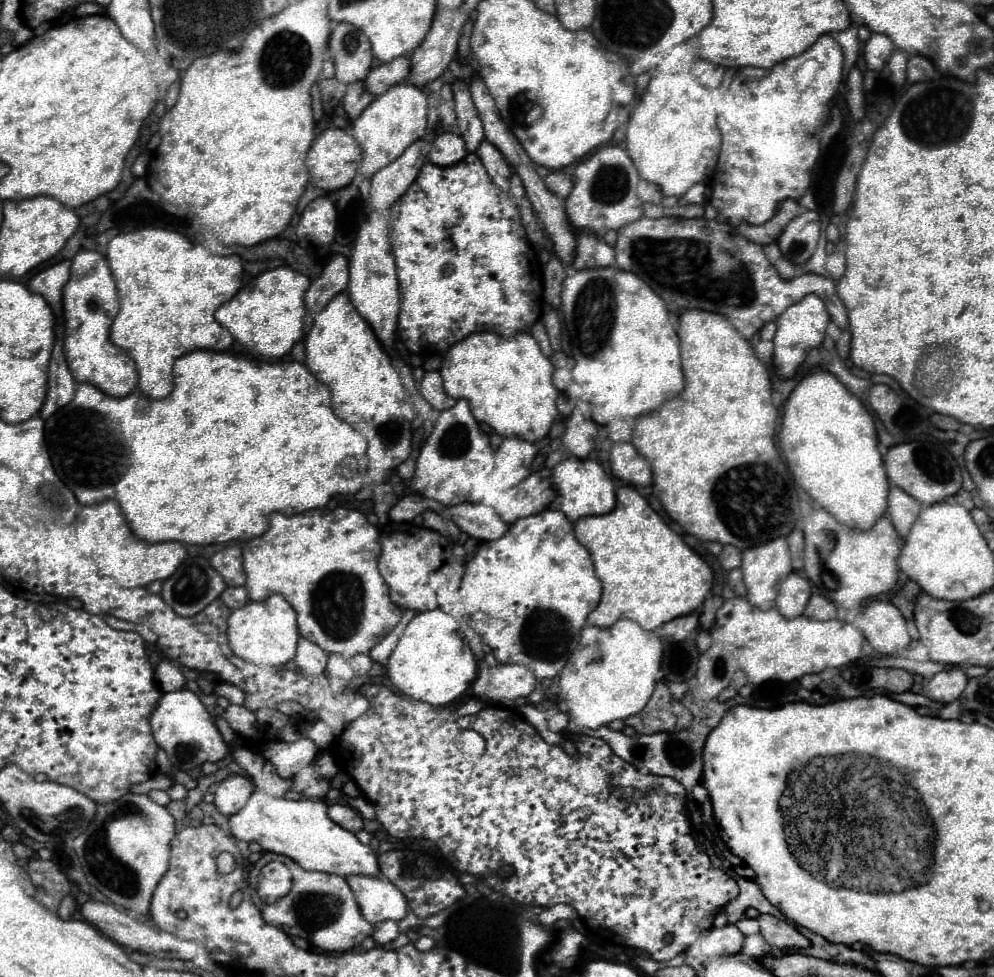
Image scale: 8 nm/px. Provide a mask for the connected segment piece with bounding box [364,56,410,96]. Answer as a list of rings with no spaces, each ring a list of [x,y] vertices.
[[[400,56],[388,64],[382,64],[378,68],[372,68],[370,74],[364,78],[364,88],[372,94],[372,96],[380,96],[384,94],[388,88],[400,84],[406,80],[408,76],[408,56]]]

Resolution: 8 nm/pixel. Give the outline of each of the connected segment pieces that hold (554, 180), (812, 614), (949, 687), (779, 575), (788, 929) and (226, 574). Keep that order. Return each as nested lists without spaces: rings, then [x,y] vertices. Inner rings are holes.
[[[550,172],[546,178],[544,178],[544,184],[548,190],[552,190],[558,198],[566,198],[572,190],[572,180],[564,174],[564,172]]]
[[[814,594],[804,610],[804,616],[812,618],[812,620],[832,620],[832,618],[836,618],[836,606],[832,602],[828,602],[824,596]]]
[[[960,668],[938,672],[936,676],[932,676],[928,680],[928,694],[926,696],[936,702],[942,702],[942,704],[954,702],[962,694],[962,690],[966,688],[966,682],[968,682],[968,678]]]
[[[774,538],[764,546],[744,550],[740,568],[748,590],[746,600],[760,610],[774,608],[778,586],[792,572],[786,540]]]
[[[758,916],[760,922],[760,932],[764,936],[764,940],[770,946],[776,948],[808,948],[810,940],[806,936],[802,936],[792,924],[776,918],[776,916]]]
[[[226,546],[210,558],[210,564],[224,578],[228,586],[244,586],[246,574],[242,568],[242,550],[240,546]]]

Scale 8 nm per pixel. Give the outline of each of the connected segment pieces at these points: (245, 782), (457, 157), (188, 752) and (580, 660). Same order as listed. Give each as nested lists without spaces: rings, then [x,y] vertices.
[[[228,776],[226,780],[220,782],[220,786],[214,792],[214,806],[218,808],[220,814],[232,816],[246,806],[252,792],[254,792],[254,784],[250,778]]]
[[[444,132],[434,140],[432,150],[428,152],[428,160],[436,166],[454,166],[464,160],[466,154],[468,150],[464,146],[464,140],[454,132]]]
[[[176,690],[162,694],[156,710],[150,718],[154,740],[166,754],[170,756],[172,766],[188,772],[192,768],[202,766],[204,762],[218,762],[222,760],[232,748],[224,742],[222,734],[214,726],[208,710],[200,702],[200,698],[190,690]]]
[[[618,620],[612,628],[596,628],[596,626],[582,628],[580,644],[570,656],[564,670],[560,672],[560,682],[558,682],[570,720],[574,720],[582,728],[596,730],[614,720],[624,720],[632,714],[638,714],[652,696],[652,690],[658,680],[656,674],[660,672],[660,660],[662,660],[660,636],[656,632],[640,628],[640,624],[632,620]]]

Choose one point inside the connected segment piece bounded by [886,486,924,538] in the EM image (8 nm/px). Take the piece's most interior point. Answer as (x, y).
(902, 509)

